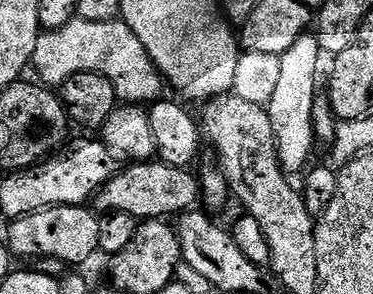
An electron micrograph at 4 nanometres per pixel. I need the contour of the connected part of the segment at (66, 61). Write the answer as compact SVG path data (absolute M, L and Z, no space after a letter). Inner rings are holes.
M76 17L63 28L40 33L33 59L33 70L40 74L48 87L59 88L75 74L93 72L108 78L120 103L151 104L160 97L165 79L153 64L141 40L126 22L90 22Z

